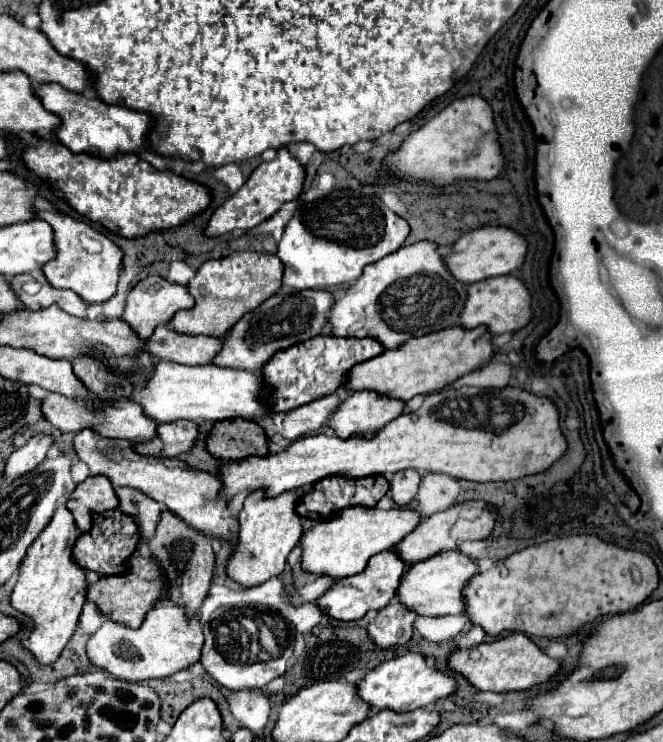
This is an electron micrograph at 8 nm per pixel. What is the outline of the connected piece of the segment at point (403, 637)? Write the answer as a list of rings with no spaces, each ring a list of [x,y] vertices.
[[[391,601],[383,609],[379,609],[379,615],[369,623],[369,639],[379,649],[389,647],[401,647],[411,641],[413,635],[413,621],[417,613],[407,611],[397,601]]]

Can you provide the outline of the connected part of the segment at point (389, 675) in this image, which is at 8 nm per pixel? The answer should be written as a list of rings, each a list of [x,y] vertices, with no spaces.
[[[407,653],[403,657],[395,657],[391,661],[385,661],[371,669],[359,683],[357,683],[357,693],[363,701],[371,705],[371,709],[391,709],[397,713],[413,711],[419,707],[427,707],[455,691],[457,683],[453,677],[429,667],[425,659],[419,653]]]

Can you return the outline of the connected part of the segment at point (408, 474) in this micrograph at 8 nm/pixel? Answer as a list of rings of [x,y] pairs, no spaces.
[[[407,469],[403,473],[395,473],[391,479],[389,479],[389,493],[391,493],[391,499],[395,501],[397,507],[405,507],[409,505],[409,501],[415,497],[417,493],[417,487],[419,487],[419,473],[413,471],[413,469]]]

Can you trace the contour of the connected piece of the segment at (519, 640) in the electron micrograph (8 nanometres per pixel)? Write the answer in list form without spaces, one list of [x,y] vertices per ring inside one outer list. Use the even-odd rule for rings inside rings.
[[[509,633],[491,643],[479,643],[469,649],[457,649],[449,655],[447,667],[455,673],[461,673],[475,689],[507,693],[507,691],[523,691],[533,685],[541,685],[551,677],[559,675],[559,663],[545,655],[529,637],[523,633]]]

